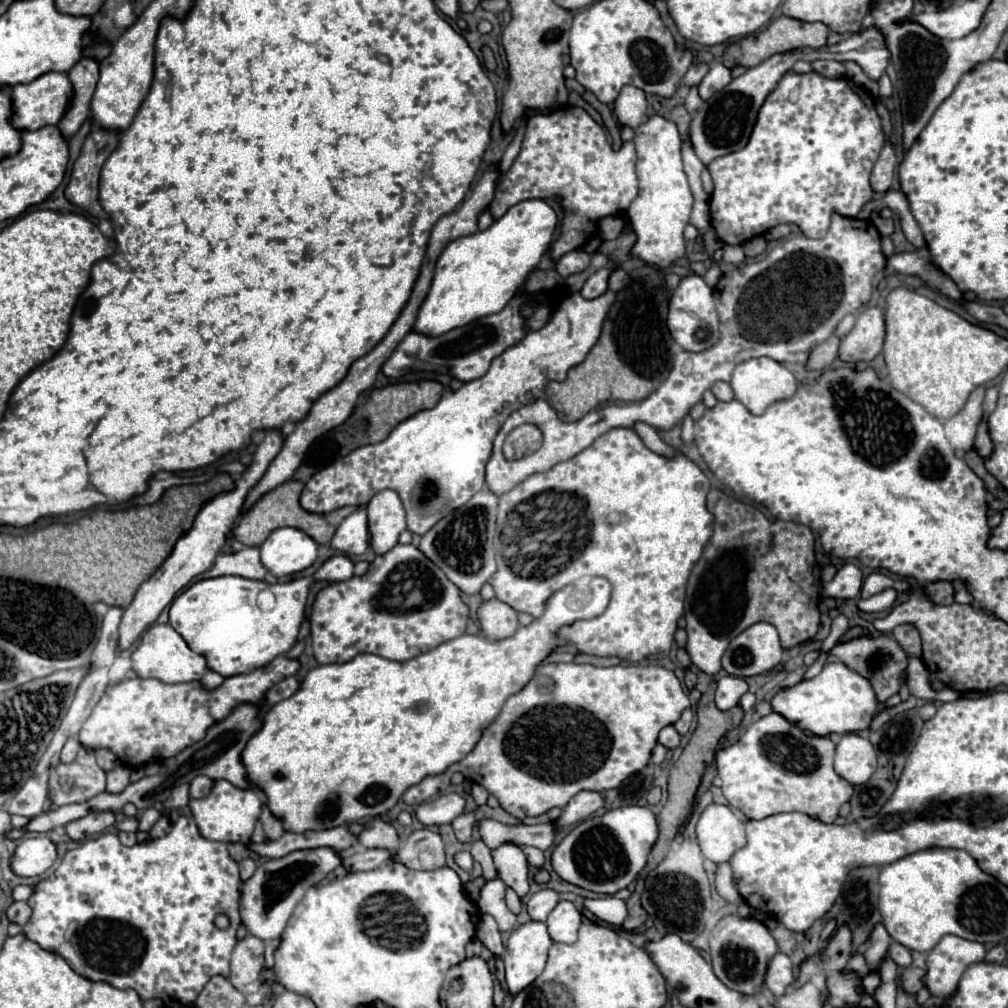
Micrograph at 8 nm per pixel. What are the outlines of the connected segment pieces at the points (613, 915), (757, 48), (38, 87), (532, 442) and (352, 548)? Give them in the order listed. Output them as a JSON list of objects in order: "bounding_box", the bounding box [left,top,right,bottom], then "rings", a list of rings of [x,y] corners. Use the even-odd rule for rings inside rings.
[{"bounding_box":[584,896,626,926],"rings":[[[606,896],[606,898],[596,898],[596,900],[590,900],[586,898],[584,900],[584,906],[596,914],[600,920],[612,924],[612,926],[620,926],[626,918],[626,902],[616,898],[616,896]]]},{"bounding_box":[724,16,828,68],"rings":[[[778,16],[776,20],[772,20],[762,32],[758,34],[752,34],[752,36],[746,36],[742,38],[740,42],[736,42],[734,46],[728,46],[728,52],[724,54],[724,64],[728,68],[734,68],[734,66],[758,66],[760,62],[764,62],[766,58],[770,58],[772,54],[778,54],[778,52],[790,52],[790,50],[798,50],[798,48],[822,48],[828,40],[828,26],[822,24],[822,22],[802,22],[802,20],[796,20],[796,18],[788,18],[788,16]],[[730,48],[738,48],[738,52],[732,52]]]},{"bounding_box":[10,72,70,130],"rings":[[[46,72],[30,84],[18,84],[10,92],[12,98],[12,116],[10,124],[16,130],[38,130],[48,124],[58,124],[58,118],[66,112],[70,104],[70,80],[62,72]]]},{"bounding_box":[504,424,542,460],"rings":[[[522,424],[508,434],[508,438],[504,442],[504,454],[506,454],[506,458],[514,460],[514,458],[522,458],[526,454],[532,454],[540,446],[542,446],[542,432],[538,430],[538,426]]]},{"bounding_box":[330,508,370,554],"rings":[[[362,508],[342,520],[342,524],[330,540],[330,548],[342,554],[364,554],[370,550],[368,518]]]}]

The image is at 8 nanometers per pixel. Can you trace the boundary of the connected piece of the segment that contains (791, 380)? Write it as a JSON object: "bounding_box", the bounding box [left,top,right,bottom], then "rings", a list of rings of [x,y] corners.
{"bounding_box":[730,356,796,414],"rings":[[[762,356],[740,362],[732,372],[730,386],[738,402],[752,414],[762,414],[770,402],[794,396],[796,378],[780,362]]]}

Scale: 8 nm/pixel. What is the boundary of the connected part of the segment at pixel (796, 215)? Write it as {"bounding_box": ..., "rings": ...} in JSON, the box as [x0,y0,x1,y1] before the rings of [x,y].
{"bounding_box":[708,72,884,244],"rings":[[[788,72],[758,112],[752,136],[744,150],[708,164],[714,178],[710,224],[724,244],[744,244],[778,224],[796,224],[808,238],[822,238],[832,212],[856,218],[872,198],[870,172],[884,144],[884,132],[868,90],[850,78],[826,78],[816,72]]]}

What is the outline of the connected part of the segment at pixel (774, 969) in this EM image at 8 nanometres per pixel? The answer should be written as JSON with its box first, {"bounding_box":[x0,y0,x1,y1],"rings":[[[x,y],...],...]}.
{"bounding_box":[766,952,794,998],"rings":[[[778,952],[778,954],[772,958],[770,966],[768,966],[766,986],[768,986],[768,990],[770,990],[776,998],[780,998],[792,982],[794,982],[792,962],[790,962],[790,958],[788,958],[786,954]]]}

